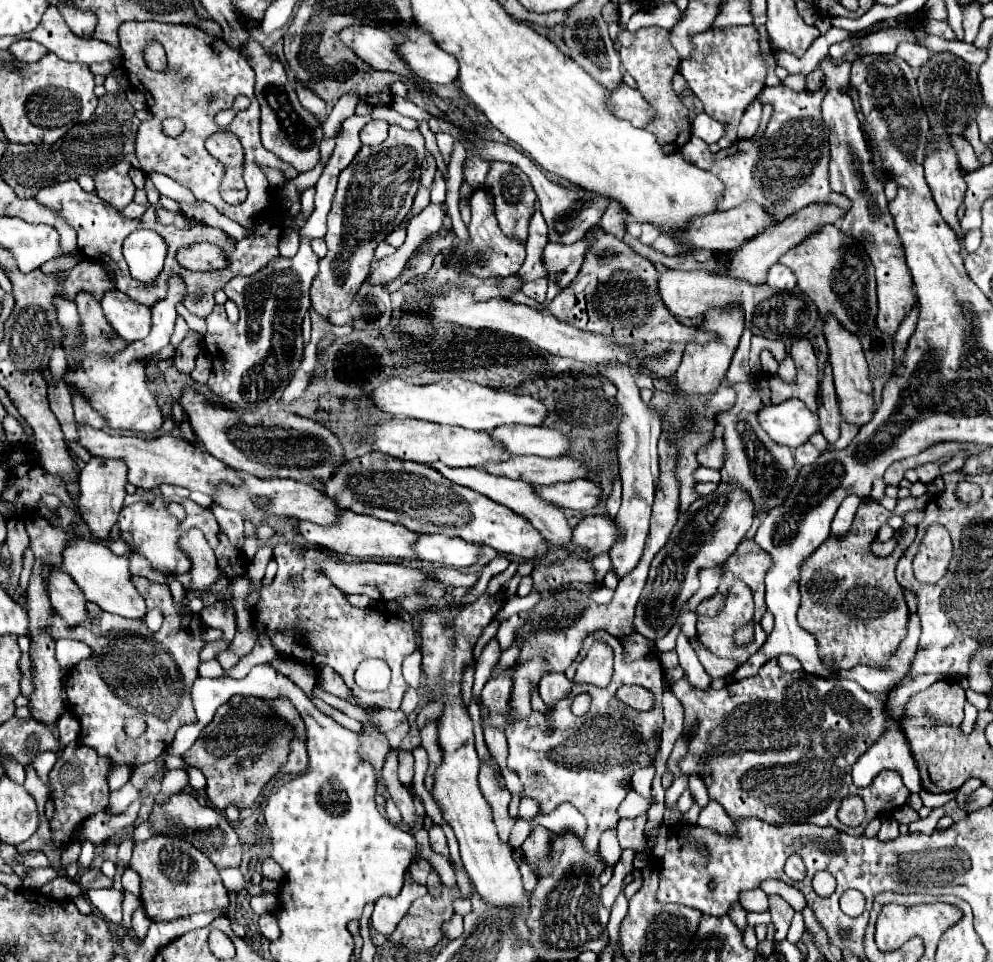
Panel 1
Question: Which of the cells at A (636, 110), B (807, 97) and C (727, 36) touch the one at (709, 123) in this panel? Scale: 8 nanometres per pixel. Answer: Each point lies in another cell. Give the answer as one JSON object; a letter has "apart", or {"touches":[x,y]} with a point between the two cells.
{"A":"apart","B":{"touches":[700,139]},"C":{"touches":[718,120]}}

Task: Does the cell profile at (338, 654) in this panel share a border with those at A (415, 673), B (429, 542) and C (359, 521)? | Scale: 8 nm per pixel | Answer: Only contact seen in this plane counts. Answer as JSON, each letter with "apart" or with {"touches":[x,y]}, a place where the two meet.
{"A":{"touches":[402,669]},"B":"apart","C":{"touches":[320,548]}}

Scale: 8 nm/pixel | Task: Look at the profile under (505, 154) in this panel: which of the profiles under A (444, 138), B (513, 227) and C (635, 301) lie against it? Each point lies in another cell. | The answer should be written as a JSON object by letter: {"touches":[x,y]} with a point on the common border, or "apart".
{"A":{"touches":[447,132]},"B":{"touches":[523,173]},"C":{"touches":[590,226]}}

